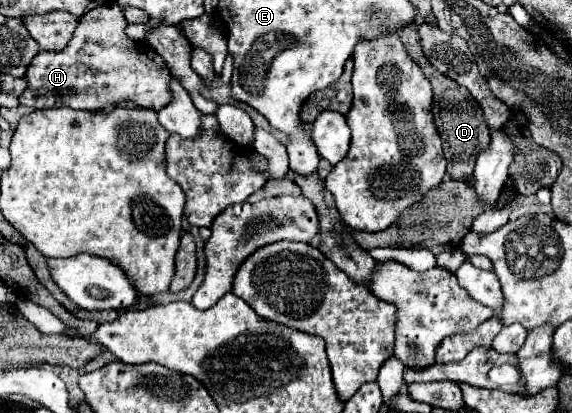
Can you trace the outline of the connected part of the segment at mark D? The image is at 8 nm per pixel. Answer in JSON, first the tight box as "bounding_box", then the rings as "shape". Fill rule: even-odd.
{"bounding_box":[397,22,491,180],"shape":[[[415,22],[403,24],[403,28],[397,30],[397,34],[403,40],[409,56],[421,66],[423,74],[427,76],[427,80],[433,86],[433,116],[435,116],[435,126],[443,138],[443,150],[445,150],[445,158],[447,158],[447,174],[455,180],[465,180],[473,174],[473,164],[477,160],[477,154],[489,144],[491,130],[485,122],[485,116],[483,116],[481,108],[477,106],[477,100],[469,94],[469,90],[465,90],[451,78],[445,78],[445,74],[439,74],[437,70],[433,70],[433,66],[429,66],[429,60],[425,58],[425,54],[421,50],[421,40],[419,40]]]}

